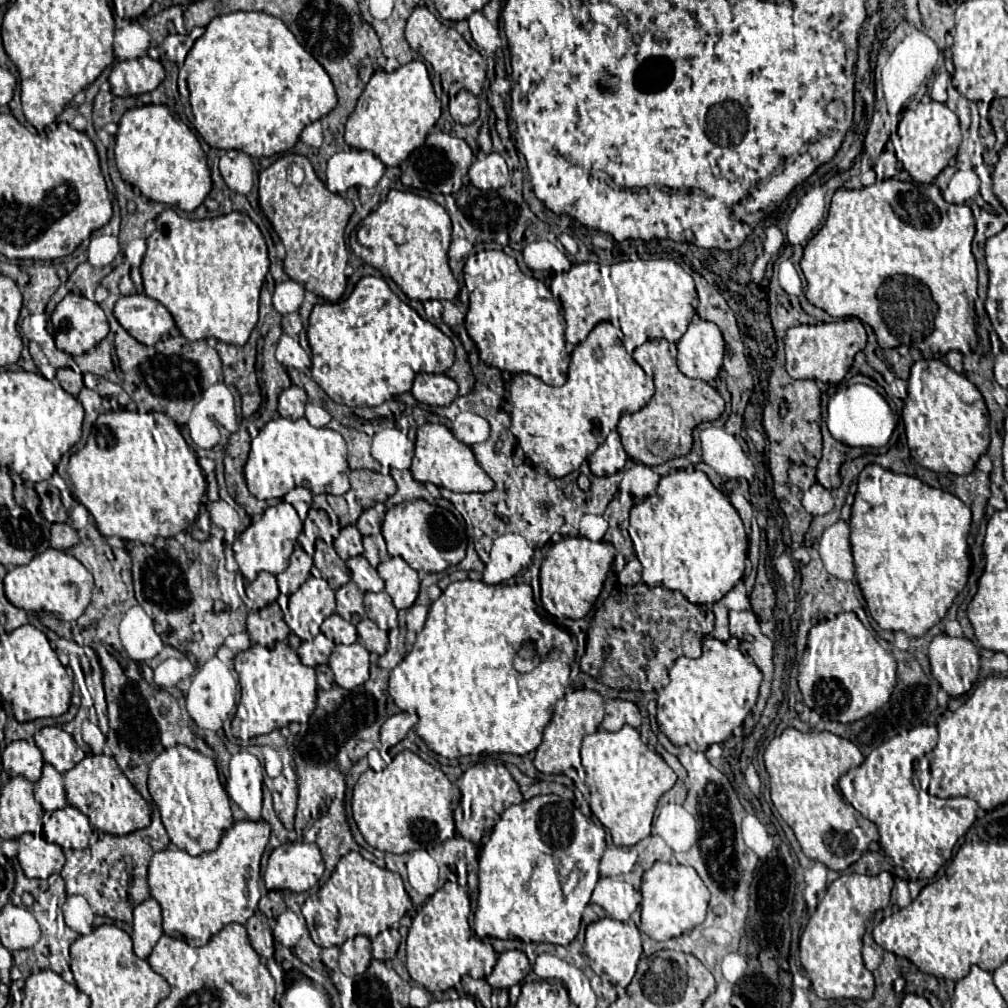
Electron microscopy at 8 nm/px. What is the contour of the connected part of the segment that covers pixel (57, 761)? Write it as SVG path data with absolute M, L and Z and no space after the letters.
M42 727L34 741L44 755L44 761L50 763L58 773L66 773L74 767L74 755L78 751L76 741L64 729L58 727Z

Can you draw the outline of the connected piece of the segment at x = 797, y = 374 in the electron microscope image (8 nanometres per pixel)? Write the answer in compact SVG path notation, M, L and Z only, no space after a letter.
M842 319L824 325L790 327L784 337L786 371L792 379L818 379L822 383L840 383L854 363L854 355L866 347L866 329L858 319Z

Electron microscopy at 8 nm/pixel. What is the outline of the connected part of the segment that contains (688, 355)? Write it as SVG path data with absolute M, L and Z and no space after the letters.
M694 317L678 341L678 367L686 377L714 381L722 367L724 337L716 323Z

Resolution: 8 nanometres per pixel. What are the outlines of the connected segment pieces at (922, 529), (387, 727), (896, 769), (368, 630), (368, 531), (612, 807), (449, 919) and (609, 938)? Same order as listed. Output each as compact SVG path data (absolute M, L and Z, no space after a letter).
M866 465L858 477L858 491L854 497L854 505L852 505L852 517L850 517L850 543L852 543L852 553L854 553L854 565L856 565L856 579L858 585L862 589L862 595L866 599L866 605L870 609L870 615L876 619L876 623L882 629L888 631L904 631L908 637L922 637L932 625L940 623L942 617L946 615L946 611L950 609L952 601L956 599L956 595L966 587L966 581L971 569L971 559L969 555L968 533L970 533L970 509L954 495L942 491L942 489L934 489L926 483L922 483L916 477L910 475L896 475L880 465Z
M398 713L398 715L392 715L380 729L380 743L382 747L390 749L392 745L400 743L406 733L416 725L418 717L414 713Z
M922 724L878 745L862 765L840 777L844 799L866 819L876 823L884 853L902 867L910 879L932 879L936 871L952 857L956 841L976 821L978 803L966 797L940 799L922 791L914 769L918 761L934 749L938 731L934 725Z
M362 619L358 625L358 641L370 651L382 655L388 647L388 635L386 631L378 629L378 625L370 619Z
M366 509L356 523L356 527L362 535L372 535L372 537L380 535L380 525L382 525L382 517L374 509Z
M624 725L616 733L598 729L596 733L586 735L582 739L582 765L590 789L590 809L610 831L614 845L632 847L646 839L650 835L658 799L676 783L676 773L666 761L642 743L640 733L634 727Z
M446 881L434 895L428 897L424 907L414 917L406 937L406 967L410 977L428 989L446 991L454 987L462 975L484 979L492 973L496 963L496 951L492 945L482 943L468 925L470 899L468 893L454 881Z
M610 917L598 919L598 921L590 923L586 929L584 952L585 955L588 955L590 967L596 975L606 977L606 981L610 981L612 985L628 987L628 983L632 981L632 977L636 973L640 955L642 955L640 931L634 923L622 923L622 921L610 919Z

